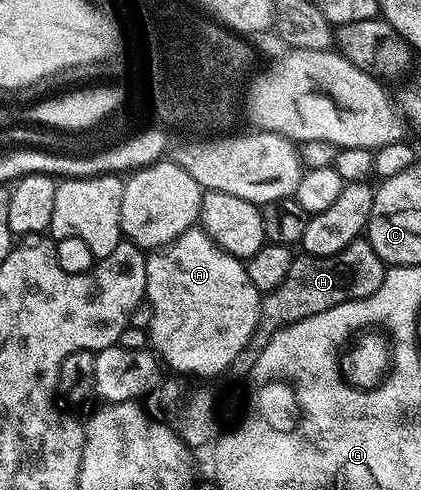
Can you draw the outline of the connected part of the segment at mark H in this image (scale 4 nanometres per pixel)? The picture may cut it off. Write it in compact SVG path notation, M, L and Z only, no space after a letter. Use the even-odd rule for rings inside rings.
M365 238L354 240L335 256L295 255L292 270L288 270L288 278L284 278L276 290L262 297L262 319L258 321L258 332L273 334L287 324L312 318L312 314L320 314L332 306L368 298L380 290L386 269L387 265L382 263L376 250L372 250L370 241Z

